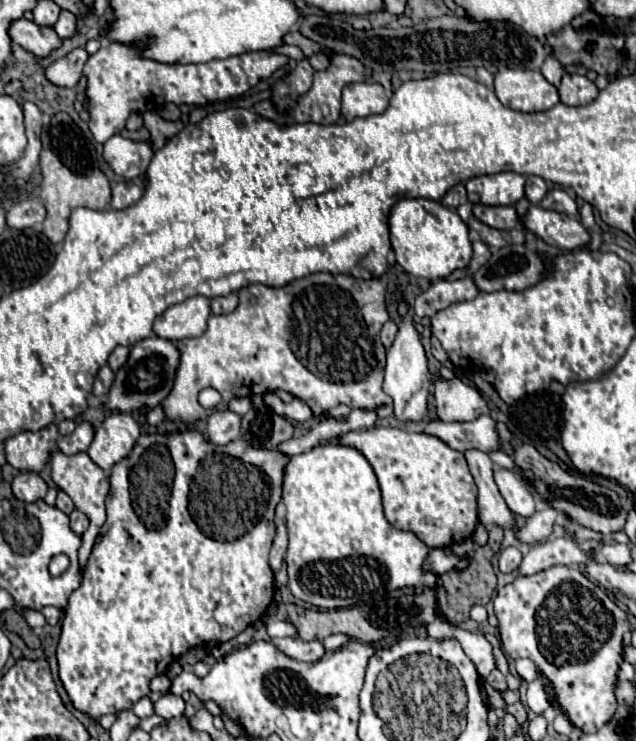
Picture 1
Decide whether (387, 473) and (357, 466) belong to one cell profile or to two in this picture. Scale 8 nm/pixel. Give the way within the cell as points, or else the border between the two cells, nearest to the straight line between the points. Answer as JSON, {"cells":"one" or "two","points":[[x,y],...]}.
{"cells":"two","points":[[323,444],[342,444],[346,447],[353,447],[366,457],[378,478],[382,492],[384,515],[390,522],[390,525],[395,527]]}

